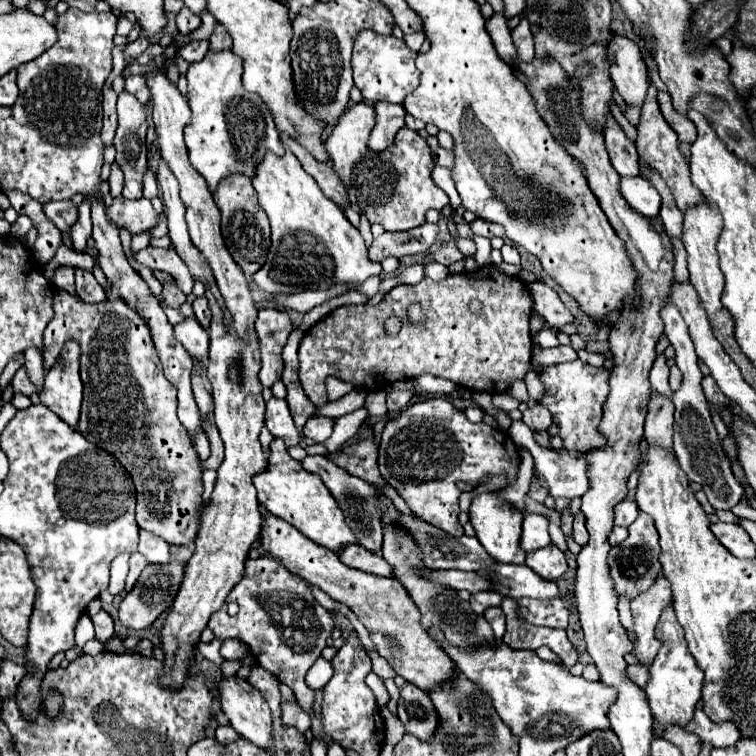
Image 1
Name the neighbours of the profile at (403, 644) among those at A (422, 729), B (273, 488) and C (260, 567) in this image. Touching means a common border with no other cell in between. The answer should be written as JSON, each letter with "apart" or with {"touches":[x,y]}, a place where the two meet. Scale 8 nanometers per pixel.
{"A":{"touches":[417,685]},"B":{"touches":[303,533]},"C":{"touches":[288,569]}}

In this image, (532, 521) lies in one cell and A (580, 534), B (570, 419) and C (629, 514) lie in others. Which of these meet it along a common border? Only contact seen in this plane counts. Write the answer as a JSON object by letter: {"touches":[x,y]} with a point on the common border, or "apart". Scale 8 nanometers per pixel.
{"A":"apart","B":"apart","C":"apart"}

